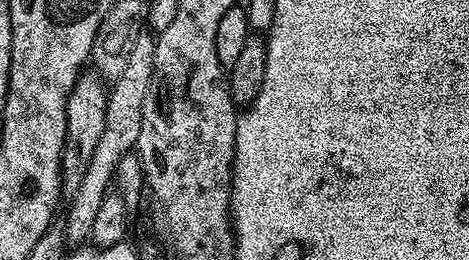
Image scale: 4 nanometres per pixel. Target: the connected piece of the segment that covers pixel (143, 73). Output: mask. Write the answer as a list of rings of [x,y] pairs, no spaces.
[[[148,32],[139,33],[137,42],[127,57],[122,76],[111,83],[106,106],[106,128],[102,128],[98,148],[94,148],[94,156],[90,156],[90,164],[86,164],[86,176],[82,176],[82,184],[70,196],[69,202],[72,203],[68,206],[68,218],[63,219],[65,243],[84,244],[91,239],[98,207],[113,185],[116,168],[127,154],[136,149],[138,132],[142,132],[142,108],[146,108],[146,96],[150,92],[150,80],[154,72],[155,51],[153,35]]]

